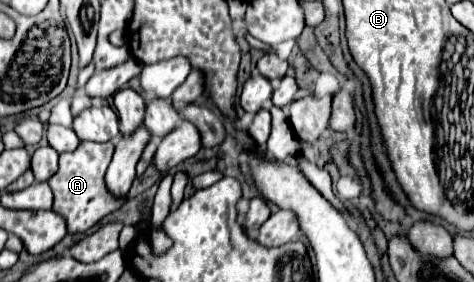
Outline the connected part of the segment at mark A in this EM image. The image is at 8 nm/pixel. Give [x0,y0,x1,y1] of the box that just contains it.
[49,142,127,232]

